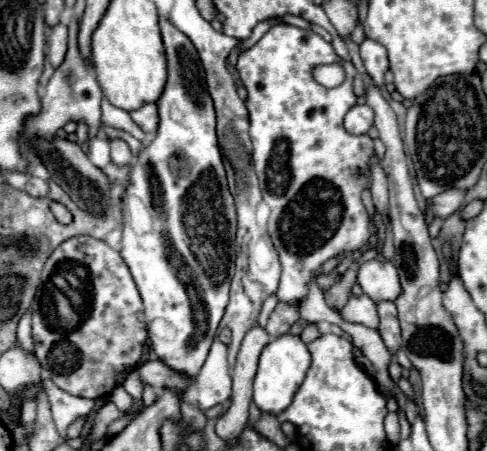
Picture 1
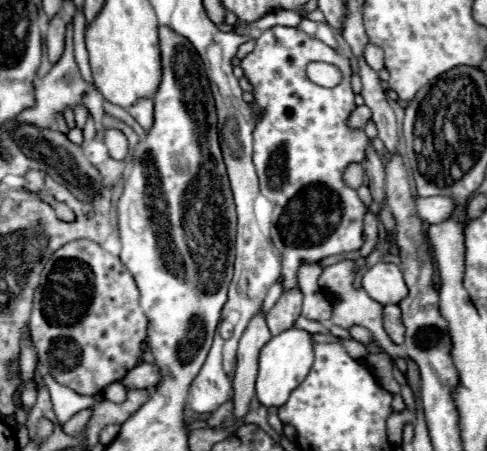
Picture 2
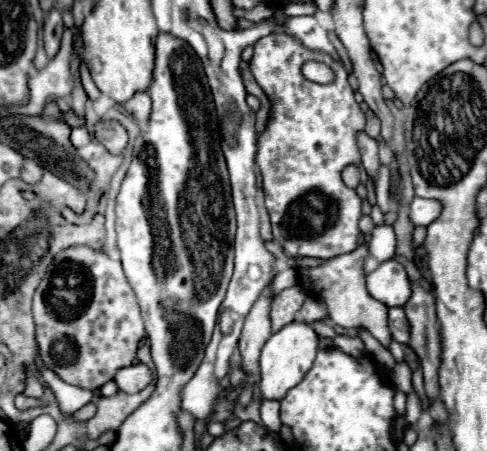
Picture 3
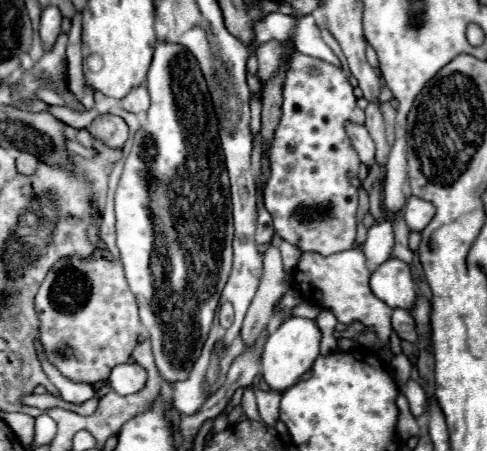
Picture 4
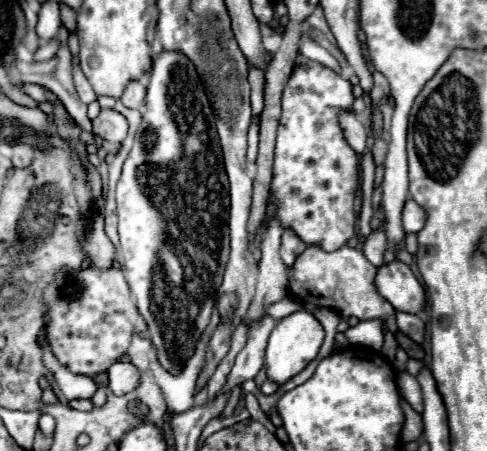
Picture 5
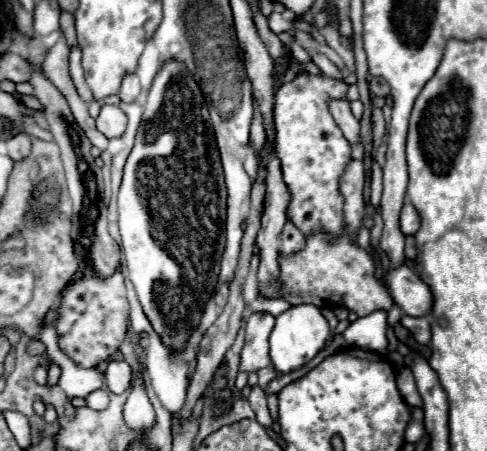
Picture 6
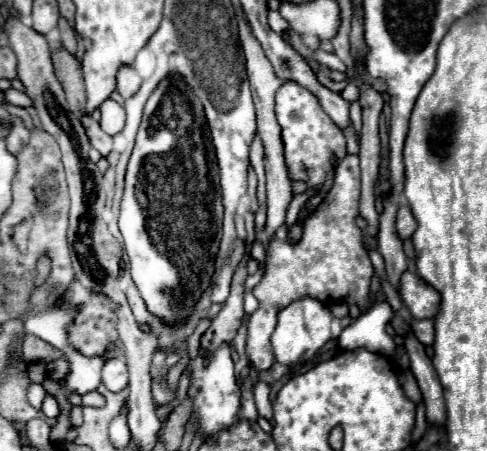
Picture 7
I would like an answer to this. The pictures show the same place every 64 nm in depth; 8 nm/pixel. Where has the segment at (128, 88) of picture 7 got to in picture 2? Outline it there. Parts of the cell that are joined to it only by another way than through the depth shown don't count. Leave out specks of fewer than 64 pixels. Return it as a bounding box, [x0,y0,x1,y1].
[128,98,154,130]

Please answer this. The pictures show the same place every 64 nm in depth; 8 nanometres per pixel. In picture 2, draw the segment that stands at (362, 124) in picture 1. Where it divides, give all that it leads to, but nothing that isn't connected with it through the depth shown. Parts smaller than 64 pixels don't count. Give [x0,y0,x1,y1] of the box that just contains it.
[350,106,372,128]

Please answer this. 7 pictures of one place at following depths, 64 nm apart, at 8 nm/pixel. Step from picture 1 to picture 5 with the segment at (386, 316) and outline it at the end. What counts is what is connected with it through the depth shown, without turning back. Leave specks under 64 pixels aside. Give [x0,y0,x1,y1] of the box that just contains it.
[396,312,426,344]

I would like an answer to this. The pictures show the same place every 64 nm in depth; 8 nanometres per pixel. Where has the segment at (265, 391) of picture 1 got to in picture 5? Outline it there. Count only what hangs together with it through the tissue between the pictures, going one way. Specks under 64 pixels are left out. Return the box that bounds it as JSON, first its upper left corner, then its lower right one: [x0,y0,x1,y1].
[266,310,324,384]

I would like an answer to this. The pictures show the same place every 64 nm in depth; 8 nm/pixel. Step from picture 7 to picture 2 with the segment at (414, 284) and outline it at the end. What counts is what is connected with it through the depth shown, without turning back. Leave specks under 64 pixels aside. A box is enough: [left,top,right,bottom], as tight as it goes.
[362,262,408,304]

